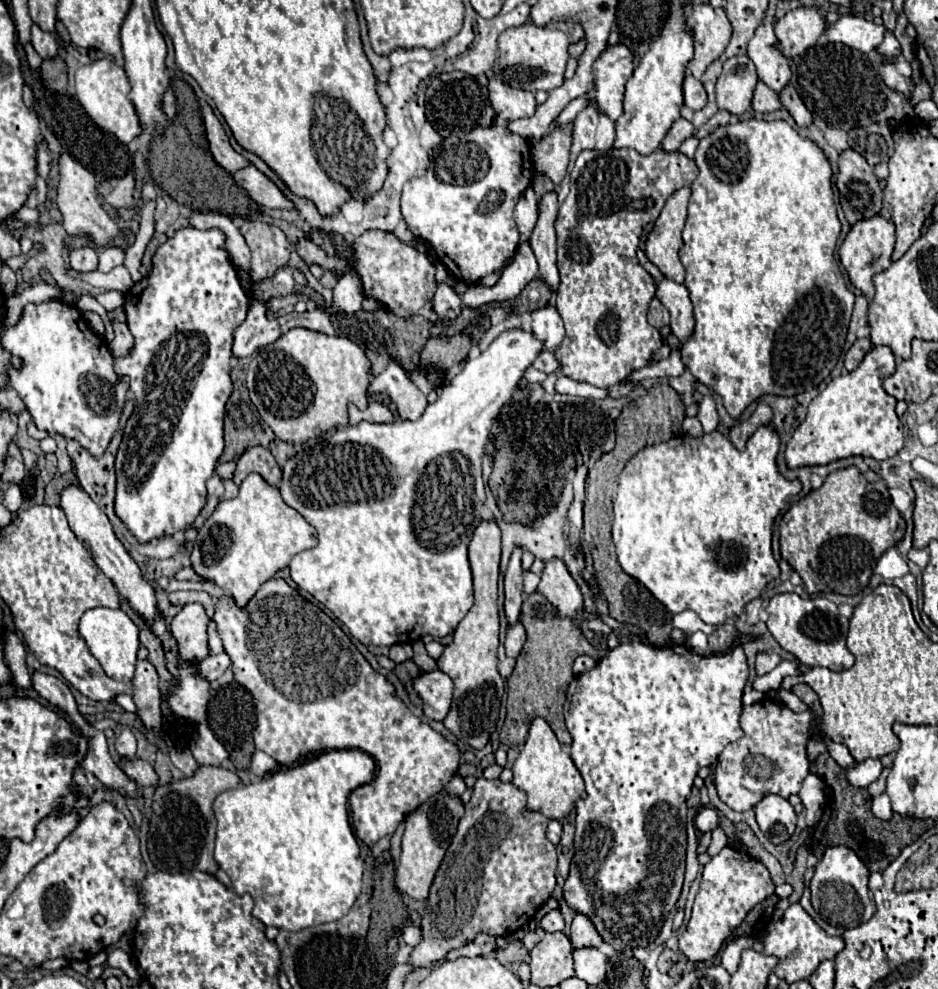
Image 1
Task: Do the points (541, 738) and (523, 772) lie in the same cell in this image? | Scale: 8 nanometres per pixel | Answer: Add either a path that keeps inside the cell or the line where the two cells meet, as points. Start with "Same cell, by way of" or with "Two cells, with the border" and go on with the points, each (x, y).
Same cell, by way of (523, 764)

